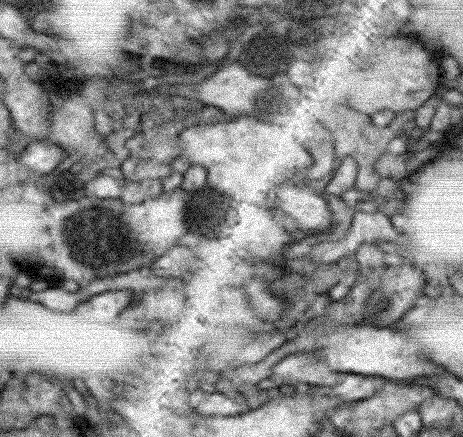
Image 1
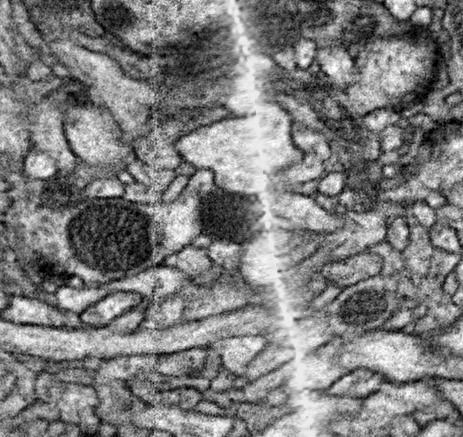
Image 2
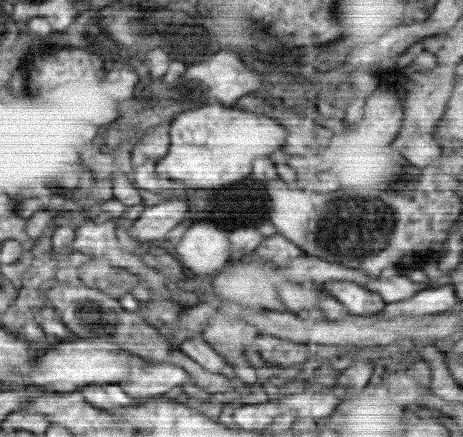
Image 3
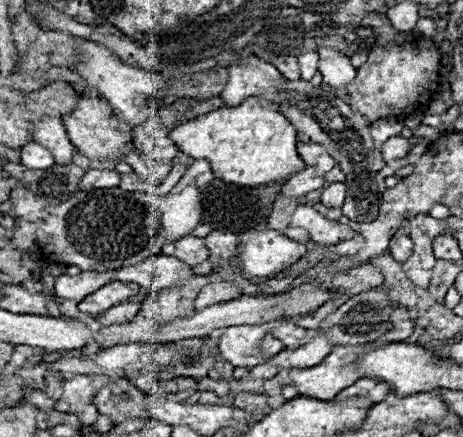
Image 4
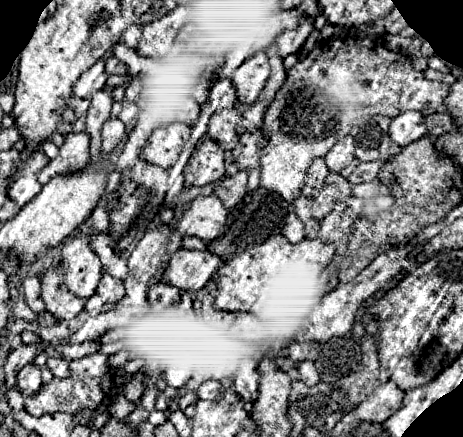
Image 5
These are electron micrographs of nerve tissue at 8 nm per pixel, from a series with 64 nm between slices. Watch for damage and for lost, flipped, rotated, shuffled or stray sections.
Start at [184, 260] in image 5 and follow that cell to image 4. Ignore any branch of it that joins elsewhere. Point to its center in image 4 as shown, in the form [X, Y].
[323, 231]

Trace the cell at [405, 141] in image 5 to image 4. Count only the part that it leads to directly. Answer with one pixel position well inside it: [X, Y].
[36, 158]

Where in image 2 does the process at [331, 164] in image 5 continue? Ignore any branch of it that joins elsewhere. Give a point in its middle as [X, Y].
[100, 189]

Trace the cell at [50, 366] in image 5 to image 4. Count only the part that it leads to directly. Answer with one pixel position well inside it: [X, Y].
[445, 248]

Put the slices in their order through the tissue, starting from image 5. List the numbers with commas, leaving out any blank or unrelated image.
5, 1, 3, 2, 4

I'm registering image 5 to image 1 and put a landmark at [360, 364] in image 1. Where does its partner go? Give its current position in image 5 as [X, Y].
[32, 211]

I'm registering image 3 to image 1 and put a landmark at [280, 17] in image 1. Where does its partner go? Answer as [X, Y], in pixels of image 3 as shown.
[177, 6]

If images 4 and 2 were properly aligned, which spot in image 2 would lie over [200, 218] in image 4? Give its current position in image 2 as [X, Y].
[203, 229]

